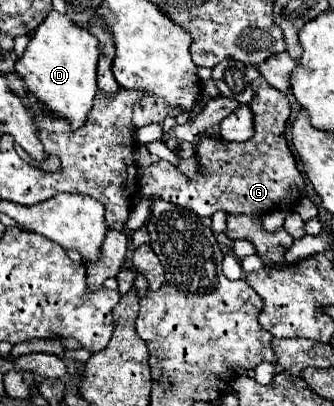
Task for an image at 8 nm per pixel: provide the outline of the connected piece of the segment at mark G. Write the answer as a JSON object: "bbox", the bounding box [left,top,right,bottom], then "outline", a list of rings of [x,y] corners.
{"bbox":[139,77,305,217],"outline":[[[257,77],[251,87],[255,95],[249,107],[253,111],[255,133],[249,141],[225,143],[223,139],[205,135],[199,139],[199,173],[195,179],[187,179],[179,167],[167,161],[157,161],[139,171],[139,193],[177,203],[199,217],[209,217],[215,211],[265,217],[271,211],[279,211],[281,205],[291,199],[293,189],[303,197],[305,183],[285,139],[285,123],[291,113],[289,101],[263,77]]]}

